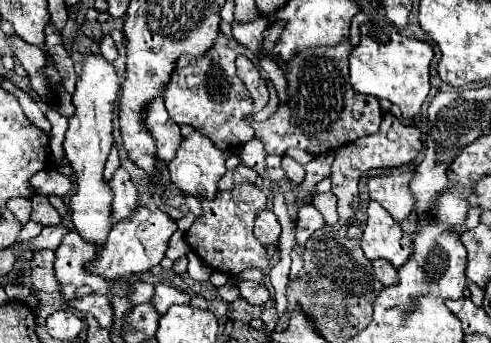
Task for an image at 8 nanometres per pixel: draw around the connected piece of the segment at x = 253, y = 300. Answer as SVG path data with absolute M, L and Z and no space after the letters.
M241 281L237 289L241 297L251 305L265 305L269 301L269 289L265 285L259 285L253 281Z

